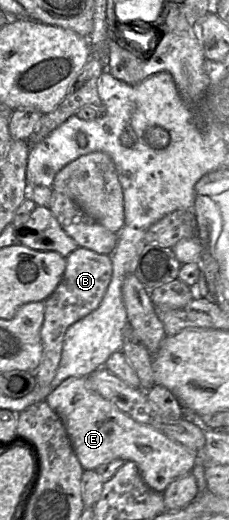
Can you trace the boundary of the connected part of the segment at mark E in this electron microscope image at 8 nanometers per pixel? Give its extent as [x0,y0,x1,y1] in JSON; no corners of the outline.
[45,377,198,493]

